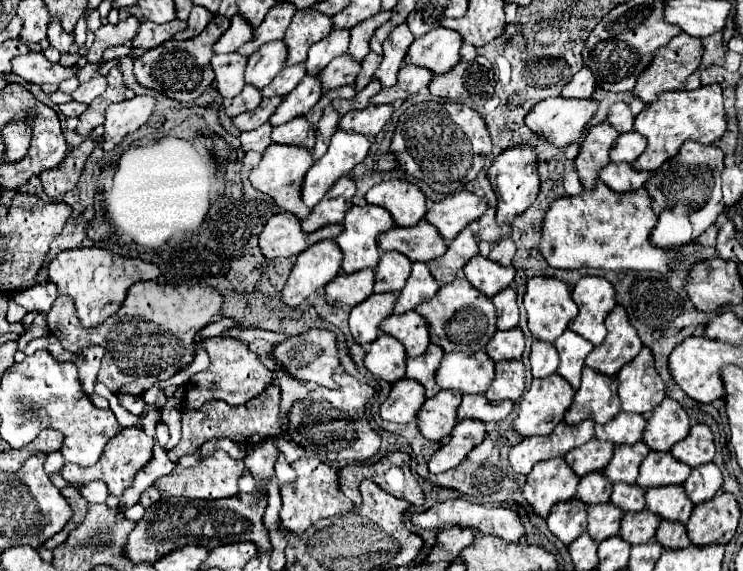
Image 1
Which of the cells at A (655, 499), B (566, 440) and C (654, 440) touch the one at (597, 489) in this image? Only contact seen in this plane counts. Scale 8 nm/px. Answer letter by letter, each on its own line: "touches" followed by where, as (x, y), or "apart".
A: apart
B: apart
C: apart

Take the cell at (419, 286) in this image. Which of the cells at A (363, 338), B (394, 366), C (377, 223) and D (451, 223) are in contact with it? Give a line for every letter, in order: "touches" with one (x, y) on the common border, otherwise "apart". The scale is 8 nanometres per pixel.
A: touches (395, 303)
B: apart
C: apart
D: apart

